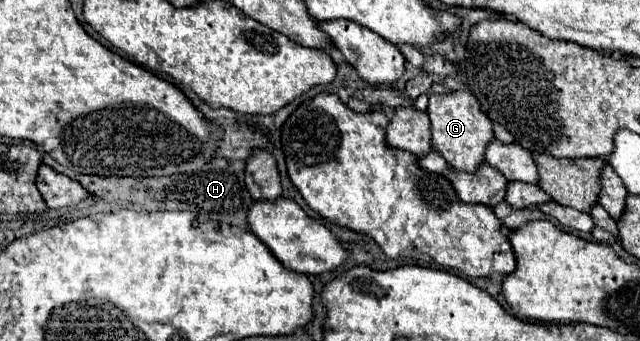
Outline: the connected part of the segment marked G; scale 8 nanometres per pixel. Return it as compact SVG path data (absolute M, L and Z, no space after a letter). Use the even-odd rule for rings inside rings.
M452 91L452 93L432 93L428 97L430 117L430 133L432 133L432 147L438 151L454 169L460 171L476 171L480 163L484 163L484 149L494 137L492 121L482 113L478 101L470 91Z

